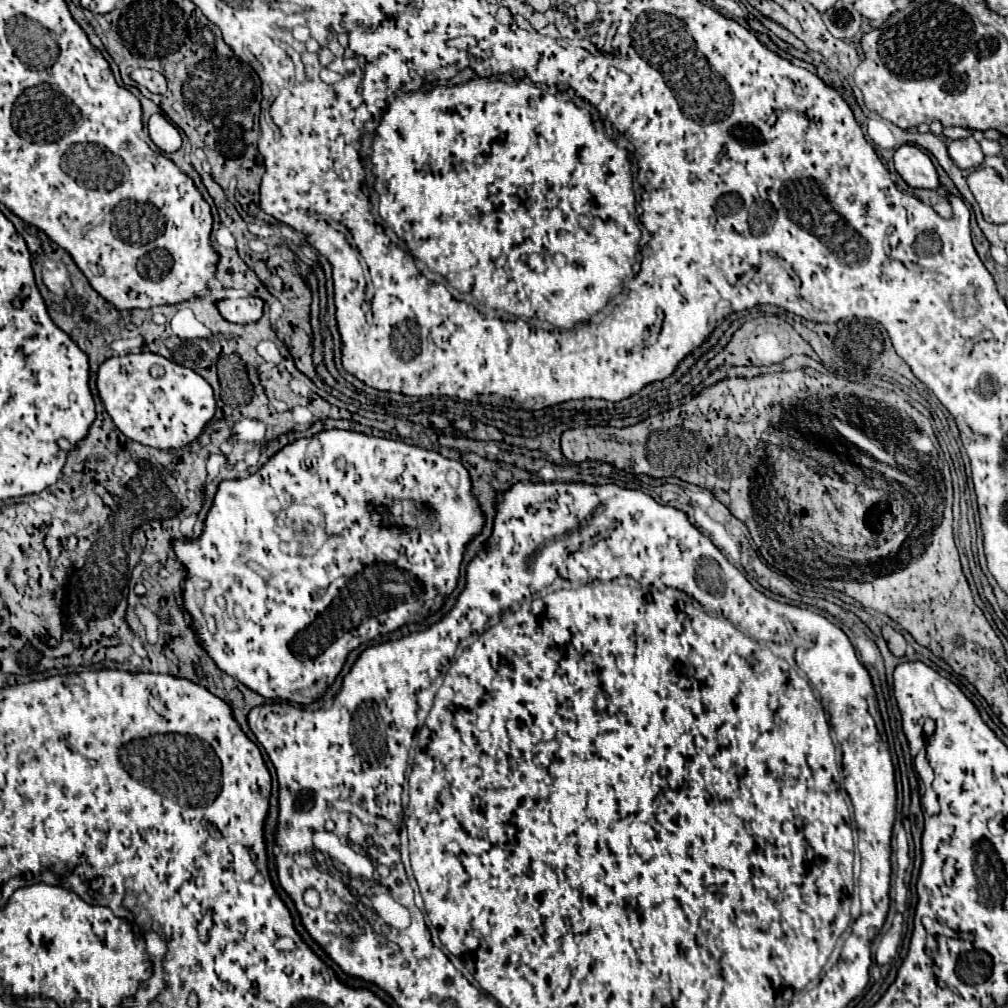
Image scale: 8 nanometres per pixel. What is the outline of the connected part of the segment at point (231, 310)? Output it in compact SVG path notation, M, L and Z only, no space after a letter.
M240 297L216 301L220 315L230 323L250 323L262 317L264 301L260 297Z

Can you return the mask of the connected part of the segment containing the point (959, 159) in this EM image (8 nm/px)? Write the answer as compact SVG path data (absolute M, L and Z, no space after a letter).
M972 135L966 137L966 139L954 139L954 141L950 141L948 143L948 153L950 153L952 161L960 169L978 167L978 165L982 165L982 159L984 159L980 143Z

